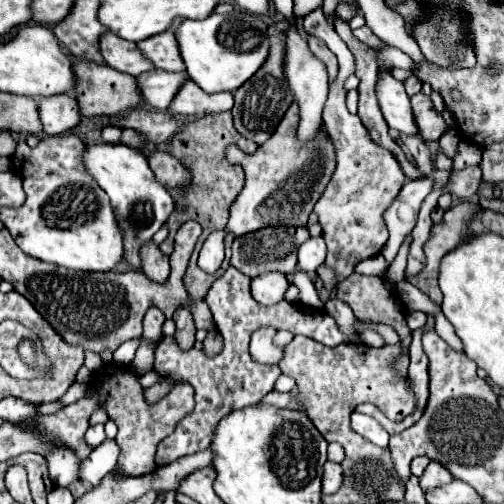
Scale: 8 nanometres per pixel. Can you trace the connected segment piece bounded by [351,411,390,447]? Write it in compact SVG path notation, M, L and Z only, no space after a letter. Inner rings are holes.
M354 411L351 415L351 427L370 443L374 443L378 447L388 447L390 435L380 427L380 423L376 419Z

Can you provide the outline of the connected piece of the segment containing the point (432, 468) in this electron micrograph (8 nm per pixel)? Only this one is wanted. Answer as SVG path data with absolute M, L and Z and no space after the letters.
M430 461L430 465L426 467L424 475L420 477L420 487L422 487L422 491L426 491L430 487L442 487L442 485L448 485L452 481L454 481L452 473L442 463Z

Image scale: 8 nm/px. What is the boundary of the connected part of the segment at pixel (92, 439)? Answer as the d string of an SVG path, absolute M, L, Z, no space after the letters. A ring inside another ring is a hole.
M94 425L94 427L90 427L90 429L86 431L86 443L88 443L92 449L98 447L104 439L106 439L106 435L104 435L104 425Z

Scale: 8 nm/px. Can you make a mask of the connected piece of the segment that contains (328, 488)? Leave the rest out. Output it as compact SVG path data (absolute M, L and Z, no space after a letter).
M326 461L323 467L322 475L322 494L332 495L340 489L340 483L343 482L344 473L342 467L338 463Z

